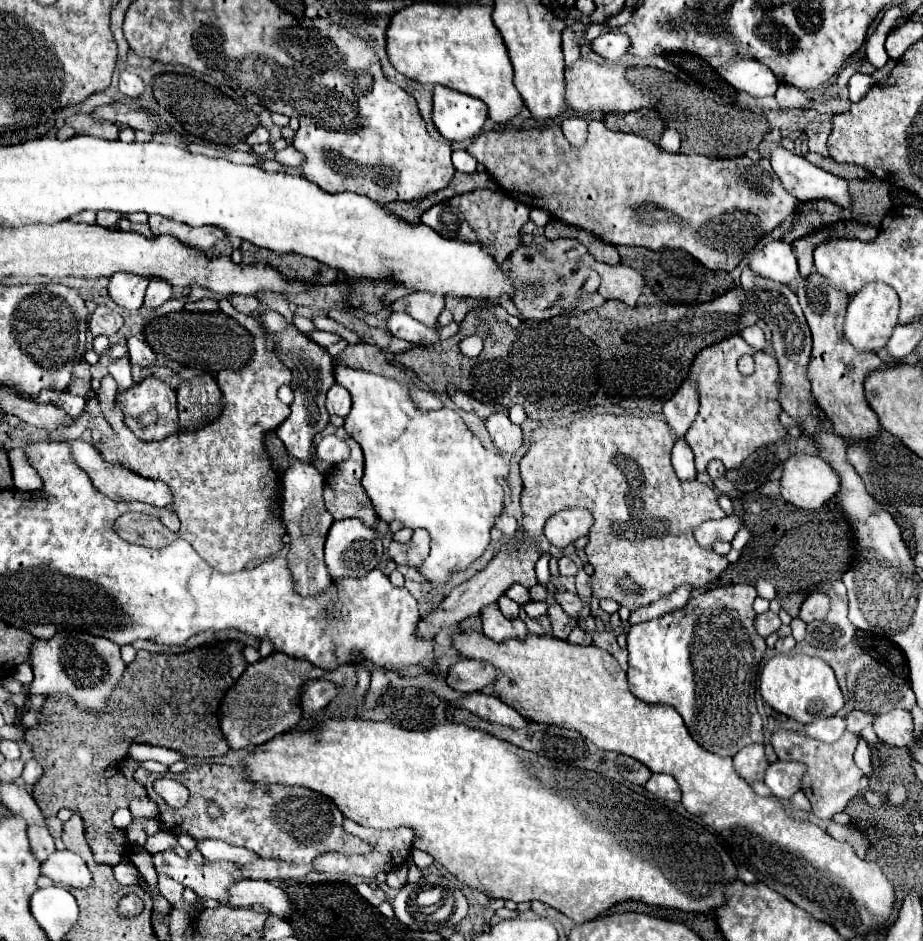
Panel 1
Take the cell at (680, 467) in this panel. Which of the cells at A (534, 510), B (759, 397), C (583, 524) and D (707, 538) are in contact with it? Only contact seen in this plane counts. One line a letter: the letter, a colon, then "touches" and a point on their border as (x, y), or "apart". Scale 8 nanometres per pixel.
A: touches (674, 468)
B: touches (692, 453)
C: apart
D: apart

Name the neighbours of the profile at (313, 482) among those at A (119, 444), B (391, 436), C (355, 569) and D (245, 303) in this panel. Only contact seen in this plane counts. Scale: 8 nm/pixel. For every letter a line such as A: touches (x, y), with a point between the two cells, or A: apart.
A: touches (280, 505)
B: apart
C: touches (323, 552)
D: apart

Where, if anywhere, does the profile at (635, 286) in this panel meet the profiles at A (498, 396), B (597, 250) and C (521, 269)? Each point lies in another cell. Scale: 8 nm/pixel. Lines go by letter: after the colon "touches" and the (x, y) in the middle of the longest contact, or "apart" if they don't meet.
A: touches (623, 302)
B: touches (601, 261)
C: touches (591, 268)

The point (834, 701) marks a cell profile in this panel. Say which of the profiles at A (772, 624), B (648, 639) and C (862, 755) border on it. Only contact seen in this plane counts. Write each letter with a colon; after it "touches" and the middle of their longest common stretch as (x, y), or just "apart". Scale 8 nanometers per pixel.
A: apart
B: touches (757, 680)
C: apart

